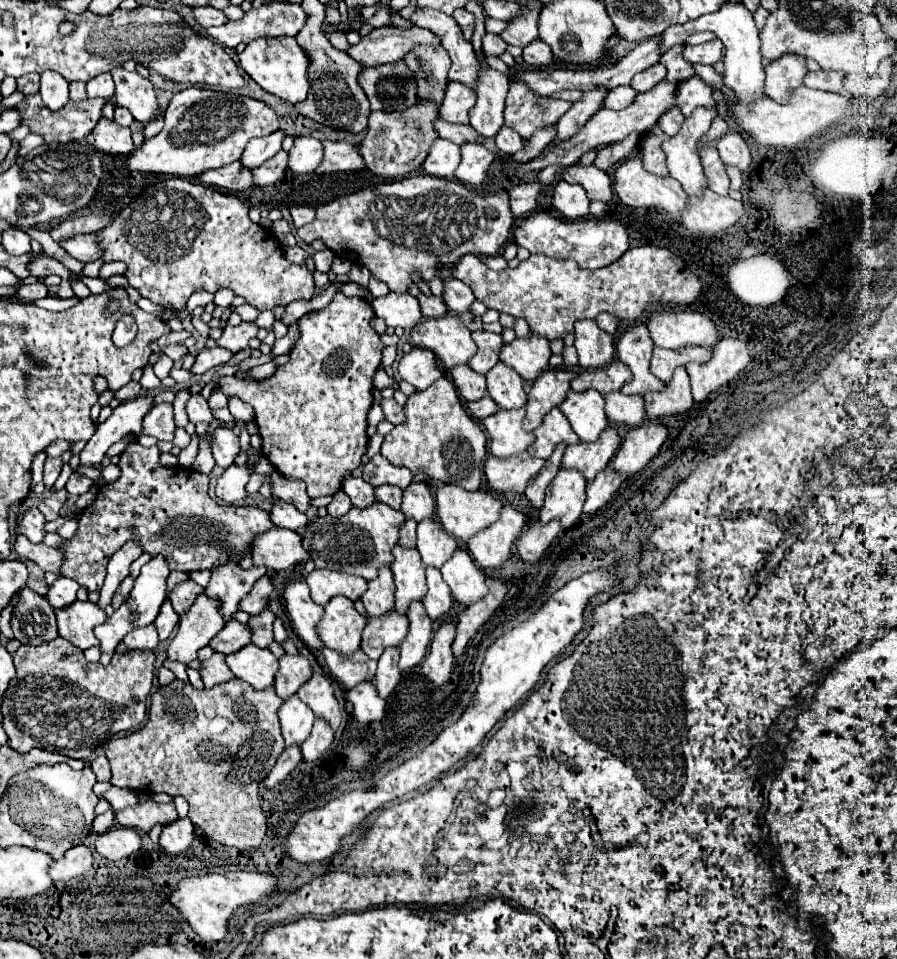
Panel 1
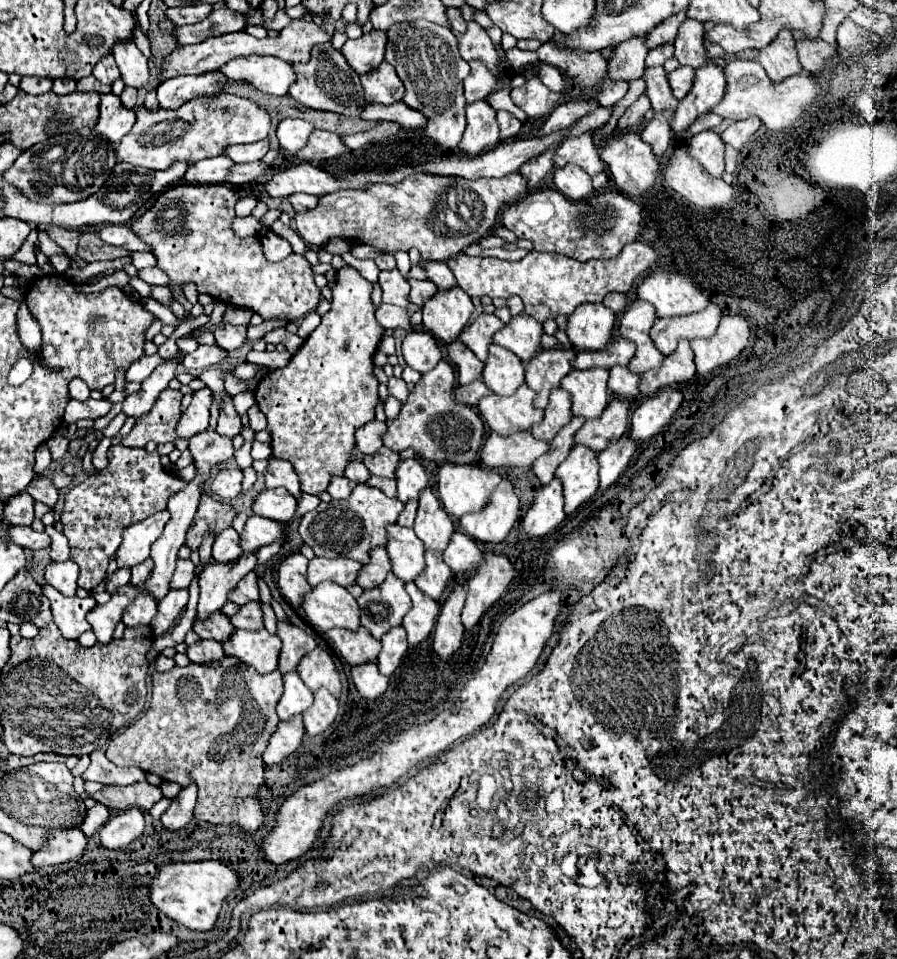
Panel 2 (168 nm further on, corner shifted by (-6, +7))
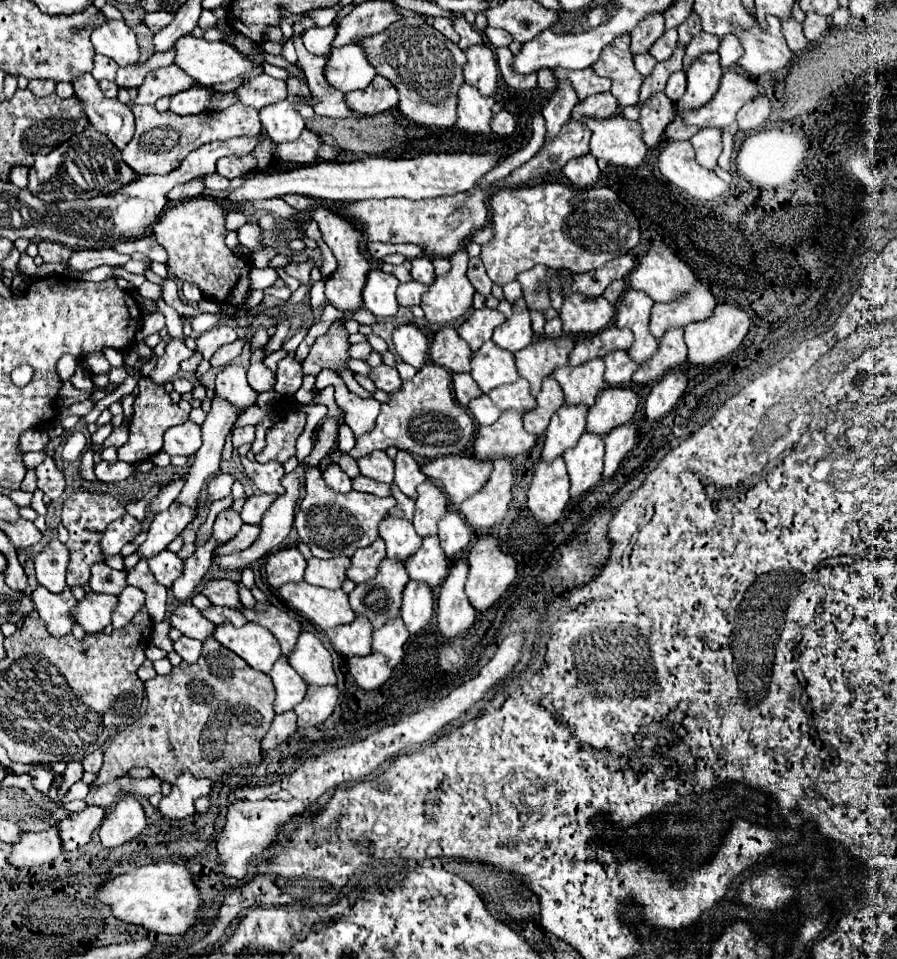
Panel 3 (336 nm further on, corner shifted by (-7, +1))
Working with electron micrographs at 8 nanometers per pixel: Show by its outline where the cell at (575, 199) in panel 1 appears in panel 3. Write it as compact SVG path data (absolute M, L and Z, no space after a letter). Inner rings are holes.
M591 154L581 156L579 160L571 160L563 166L563 176L571 182L575 190L589 190L599 180L597 160Z

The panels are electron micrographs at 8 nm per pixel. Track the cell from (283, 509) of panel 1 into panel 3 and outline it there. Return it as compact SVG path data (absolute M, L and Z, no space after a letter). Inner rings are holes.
M259 494L259 496L249 496L245 500L241 518L245 524L259 524L263 514L269 510L271 502L277 498L277 494Z

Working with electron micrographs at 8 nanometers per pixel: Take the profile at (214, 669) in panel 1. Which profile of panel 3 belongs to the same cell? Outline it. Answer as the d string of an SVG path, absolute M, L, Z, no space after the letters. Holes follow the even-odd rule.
M181 636L177 642L175 642L175 652L187 662L187 664L195 664L201 656L201 650L203 650L203 642L199 640L191 640L187 636Z

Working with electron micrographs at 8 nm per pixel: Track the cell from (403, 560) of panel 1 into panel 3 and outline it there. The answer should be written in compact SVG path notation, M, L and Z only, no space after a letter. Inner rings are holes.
M393 516L381 520L379 534L387 544L387 558L399 560L401 564L405 564L421 548L423 542L409 520L401 520Z

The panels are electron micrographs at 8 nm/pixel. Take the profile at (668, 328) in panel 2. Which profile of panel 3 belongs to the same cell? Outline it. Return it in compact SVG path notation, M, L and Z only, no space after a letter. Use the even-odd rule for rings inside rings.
M697 284L695 292L687 294L687 300L677 300L675 304L655 304L651 312L651 334L661 340L671 328L685 328L693 322L711 318L717 302L709 288Z

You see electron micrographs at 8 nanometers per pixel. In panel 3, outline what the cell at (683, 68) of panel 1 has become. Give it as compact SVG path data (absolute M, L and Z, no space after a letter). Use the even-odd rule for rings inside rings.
M691 14L681 26L679 26L679 46L687 46L691 42L693 36L697 36L701 32L701 20L699 16Z

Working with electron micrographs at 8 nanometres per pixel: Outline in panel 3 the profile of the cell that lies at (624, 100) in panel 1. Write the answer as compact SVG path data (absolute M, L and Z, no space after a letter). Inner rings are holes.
M555 68L553 76L559 82L569 82L573 86L573 90L577 92L579 100L585 100L585 98L589 98L593 94L601 94L601 92L609 92L611 90L611 80L597 76L593 68L577 70L577 72Z

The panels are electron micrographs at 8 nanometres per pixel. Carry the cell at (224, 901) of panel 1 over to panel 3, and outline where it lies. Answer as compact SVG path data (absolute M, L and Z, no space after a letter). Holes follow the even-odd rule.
M151 864L151 866L141 866L133 872L121 874L113 880L109 880L99 892L97 892L97 900L101 900L103 904L109 904L113 914L129 924L139 924L151 932L157 934L187 934L195 922L197 922L197 912L203 908L203 898L201 898L201 890L195 886L193 882L193 874L179 864Z

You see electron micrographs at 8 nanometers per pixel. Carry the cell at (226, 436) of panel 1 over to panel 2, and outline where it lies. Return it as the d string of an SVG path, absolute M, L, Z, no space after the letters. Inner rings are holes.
M224 392L224 394L222 394L222 400L224 400L224 404L222 404L222 408L220 408L220 416L218 416L218 428L216 428L216 430L218 430L218 434L232 438L232 436L236 436L236 434L240 432L242 422L240 422L238 412L234 410L232 396L230 396L228 392Z

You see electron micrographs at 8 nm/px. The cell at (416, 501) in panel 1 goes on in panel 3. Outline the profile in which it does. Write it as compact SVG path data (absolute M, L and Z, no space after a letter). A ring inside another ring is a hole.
M399 452L395 458L395 484L399 486L399 490L409 496L409 498L417 498L417 486L423 484L427 478L421 472L419 464L415 462L415 458L409 452Z

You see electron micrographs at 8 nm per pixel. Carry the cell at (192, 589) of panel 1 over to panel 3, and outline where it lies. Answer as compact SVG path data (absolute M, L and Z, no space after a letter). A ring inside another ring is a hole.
M169 550L159 552L159 556L153 556L147 562L149 562L149 568L155 574L157 582L163 584L165 588L171 588L173 582L177 578L181 578L181 574L183 574L183 560Z

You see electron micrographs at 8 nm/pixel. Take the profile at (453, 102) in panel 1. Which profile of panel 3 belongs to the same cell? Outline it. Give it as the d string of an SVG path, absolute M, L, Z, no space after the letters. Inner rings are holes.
M487 46L469 48L467 64L463 68L465 82L479 90L481 96L491 96L497 90L497 60Z

